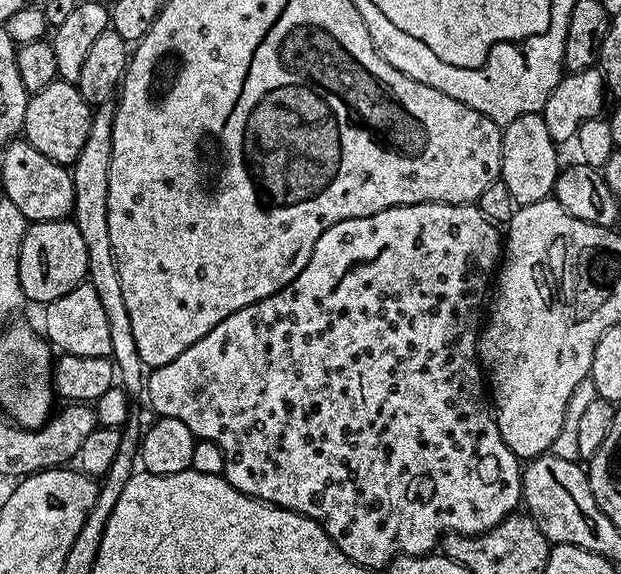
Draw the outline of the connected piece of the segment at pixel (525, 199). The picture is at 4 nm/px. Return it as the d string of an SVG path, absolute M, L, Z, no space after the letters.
M541 114L516 117L502 127L502 174L504 185L518 207L527 207L541 199L551 198L554 182L558 180L560 162L555 141L549 136Z

